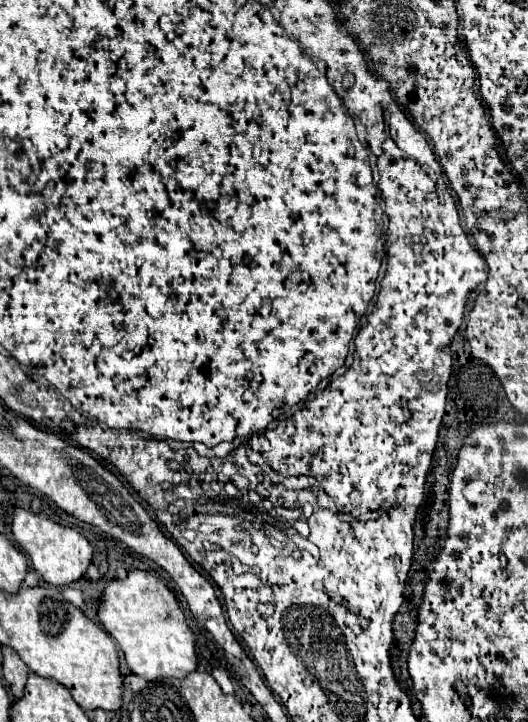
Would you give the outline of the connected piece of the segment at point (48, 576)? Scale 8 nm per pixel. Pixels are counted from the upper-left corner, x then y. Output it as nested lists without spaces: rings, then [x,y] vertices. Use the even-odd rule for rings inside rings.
[[[26,509],[14,511],[14,523],[12,523],[12,535],[14,541],[22,551],[30,555],[34,571],[48,583],[56,587],[66,587],[70,583],[80,581],[86,575],[88,565],[92,563],[92,545],[82,537],[78,531],[58,525],[42,515],[34,515]]]

